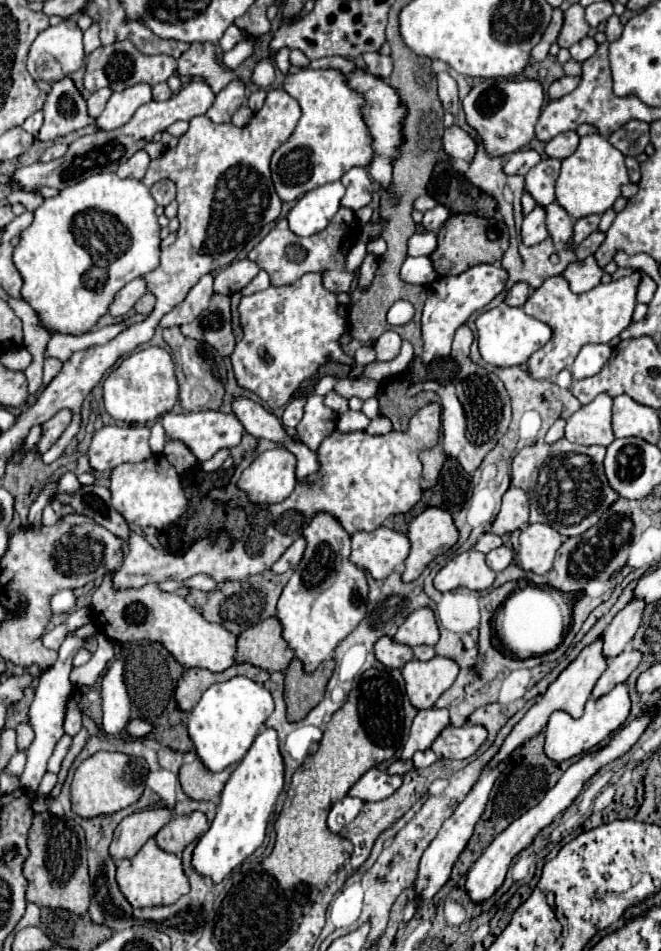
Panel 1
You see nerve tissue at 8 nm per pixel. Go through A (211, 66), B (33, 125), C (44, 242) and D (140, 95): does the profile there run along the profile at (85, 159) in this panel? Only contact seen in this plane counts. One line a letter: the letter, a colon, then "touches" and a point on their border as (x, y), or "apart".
A: touches (208, 86)
B: apart
C: touches (87, 178)
D: touches (126, 122)

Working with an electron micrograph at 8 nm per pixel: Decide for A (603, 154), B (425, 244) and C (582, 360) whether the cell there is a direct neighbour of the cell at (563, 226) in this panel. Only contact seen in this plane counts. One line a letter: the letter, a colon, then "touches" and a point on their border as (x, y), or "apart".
A: touches (565, 210)
B: apart
C: apart

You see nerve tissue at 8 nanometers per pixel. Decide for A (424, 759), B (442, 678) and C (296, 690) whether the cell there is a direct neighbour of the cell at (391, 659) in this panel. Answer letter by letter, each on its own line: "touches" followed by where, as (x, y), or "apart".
A: apart
B: touches (406, 662)
C: apart

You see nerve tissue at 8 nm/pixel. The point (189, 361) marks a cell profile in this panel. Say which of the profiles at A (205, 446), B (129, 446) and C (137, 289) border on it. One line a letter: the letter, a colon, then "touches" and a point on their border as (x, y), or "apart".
A: touches (203, 410)
B: apart
C: apart

